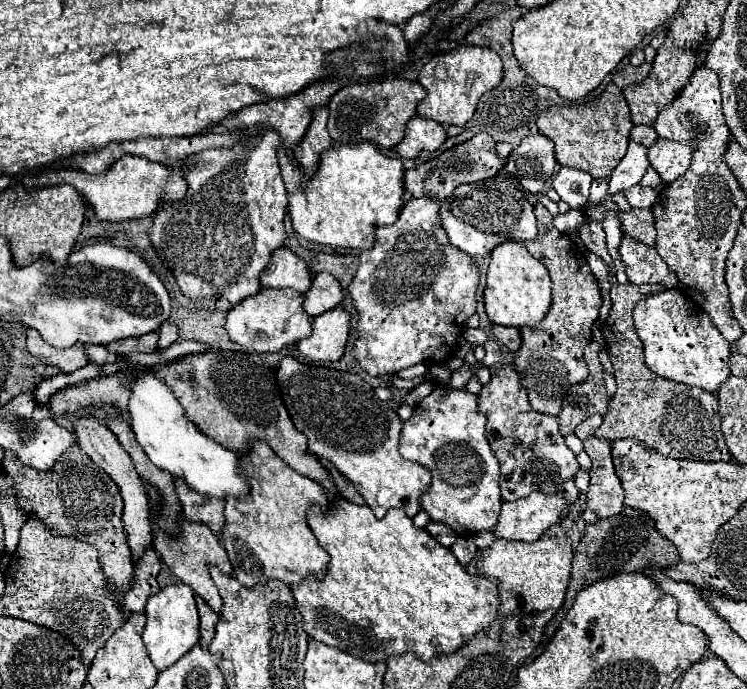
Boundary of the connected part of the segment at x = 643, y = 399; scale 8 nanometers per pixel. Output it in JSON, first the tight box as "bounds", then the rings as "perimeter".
{"bounds":[593,283,731,461],"perimeter":[[[625,283],[625,285],[615,285],[611,287],[611,299],[613,299],[613,307],[611,307],[611,315],[605,319],[601,331],[605,337],[605,347],[609,353],[609,359],[613,363],[615,369],[615,381],[617,381],[617,393],[609,403],[609,411],[603,417],[603,425],[593,433],[599,439],[625,439],[625,437],[633,437],[645,443],[645,447],[659,451],[665,457],[673,457],[673,459],[689,459],[689,461],[729,461],[731,455],[725,447],[723,441],[723,433],[721,433],[721,417],[717,413],[717,395],[703,391],[699,387],[689,387],[685,383],[675,383],[669,379],[663,379],[659,375],[655,375],[653,371],[649,371],[649,367],[643,361],[643,343],[635,333],[633,327],[633,309],[637,303],[641,303],[645,297],[655,295],[663,291],[661,285],[633,285],[633,283]]]}

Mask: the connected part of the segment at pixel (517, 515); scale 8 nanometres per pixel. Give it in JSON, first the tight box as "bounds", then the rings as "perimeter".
{"bounds":[493,491,569,541],"perimeter":[[[533,491],[529,497],[503,503],[493,533],[503,539],[537,541],[547,527],[563,521],[567,507],[569,503],[565,499],[565,491],[551,495]]]}

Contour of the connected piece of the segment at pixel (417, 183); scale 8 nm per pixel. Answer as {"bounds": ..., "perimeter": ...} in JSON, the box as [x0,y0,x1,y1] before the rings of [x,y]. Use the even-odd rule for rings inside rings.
{"bounds":[405,133,505,201],"perimeter":[[[477,133],[465,143],[459,143],[447,151],[443,151],[439,157],[429,159],[427,163],[405,171],[405,191],[411,197],[417,195],[431,195],[437,201],[443,201],[453,195],[453,191],[463,185],[463,183],[477,183],[485,181],[497,175],[497,171],[505,165],[505,159],[497,155],[495,151],[495,141],[491,135]]]}

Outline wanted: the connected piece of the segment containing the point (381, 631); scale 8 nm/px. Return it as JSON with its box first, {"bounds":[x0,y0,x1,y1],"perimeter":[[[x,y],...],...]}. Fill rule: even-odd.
{"bounds":[293,499,501,663],"perimeter":[[[337,499],[337,505],[331,505],[331,509],[327,513],[323,513],[319,507],[313,507],[309,513],[307,513],[307,523],[309,527],[313,529],[319,545],[331,555],[331,563],[329,563],[329,571],[325,575],[325,579],[317,581],[313,577],[305,579],[301,585],[293,587],[293,597],[297,601],[297,609],[301,611],[303,615],[303,629],[309,637],[313,637],[315,641],[321,641],[329,647],[335,647],[339,651],[347,651],[349,655],[355,655],[357,659],[363,659],[363,661],[369,661],[369,663],[377,663],[377,661],[387,661],[389,657],[397,657],[397,655],[405,655],[407,651],[413,651],[417,655],[417,659],[429,663],[433,661],[439,653],[455,653],[459,651],[459,647],[463,647],[465,643],[471,641],[471,637],[475,637],[477,633],[485,631],[487,627],[491,627],[491,621],[497,619],[497,613],[499,613],[499,605],[501,605],[501,599],[499,599],[499,587],[495,581],[489,581],[485,577],[475,577],[475,575],[469,575],[465,571],[465,567],[457,561],[457,557],[451,553],[451,549],[443,547],[437,543],[437,539],[433,539],[433,535],[429,535],[425,529],[417,529],[413,525],[413,521],[405,515],[405,511],[401,509],[389,509],[385,513],[383,519],[377,519],[373,515],[373,511],[367,507],[367,505],[353,505],[345,499]]]}

